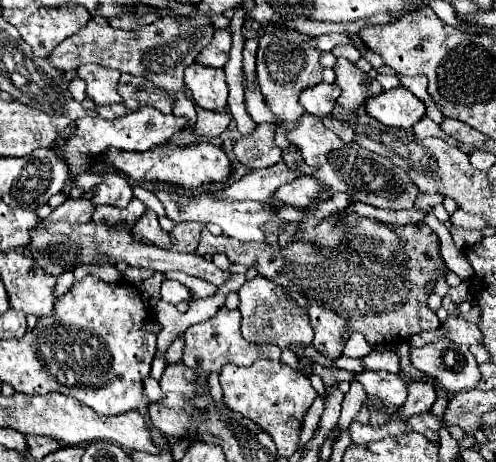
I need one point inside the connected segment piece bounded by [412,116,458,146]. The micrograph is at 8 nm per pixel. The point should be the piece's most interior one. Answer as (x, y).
(426, 127)

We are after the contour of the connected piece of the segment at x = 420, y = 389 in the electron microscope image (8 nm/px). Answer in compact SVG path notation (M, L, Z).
M416 380L410 382L408 386L408 398L402 406L402 420L406 420L412 414L420 414L432 408L436 400L436 392L434 392L434 384L428 380Z

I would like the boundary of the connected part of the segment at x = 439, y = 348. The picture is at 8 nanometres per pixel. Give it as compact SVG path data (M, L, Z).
M440 340L422 348L410 348L410 362L438 380L448 392L472 390L480 382L478 362L464 344Z

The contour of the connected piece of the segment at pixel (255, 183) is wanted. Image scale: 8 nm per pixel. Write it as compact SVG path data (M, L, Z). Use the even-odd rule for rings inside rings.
M280 162L272 168L250 170L238 182L226 186L224 190L212 192L212 196L216 196L218 200L258 200L262 204L268 204L274 190L286 182L292 182L294 178L296 172Z

